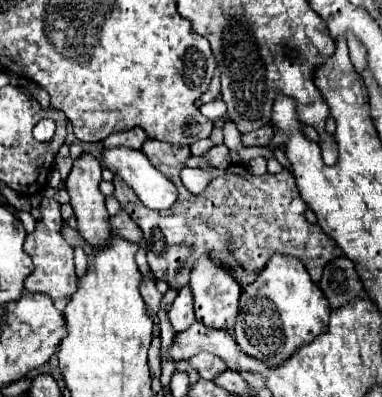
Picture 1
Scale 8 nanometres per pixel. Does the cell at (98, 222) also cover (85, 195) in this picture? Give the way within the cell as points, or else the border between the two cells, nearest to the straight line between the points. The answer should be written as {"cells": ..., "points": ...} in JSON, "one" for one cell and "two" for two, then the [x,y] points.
{"cells":"one","points":[[90,226]]}

